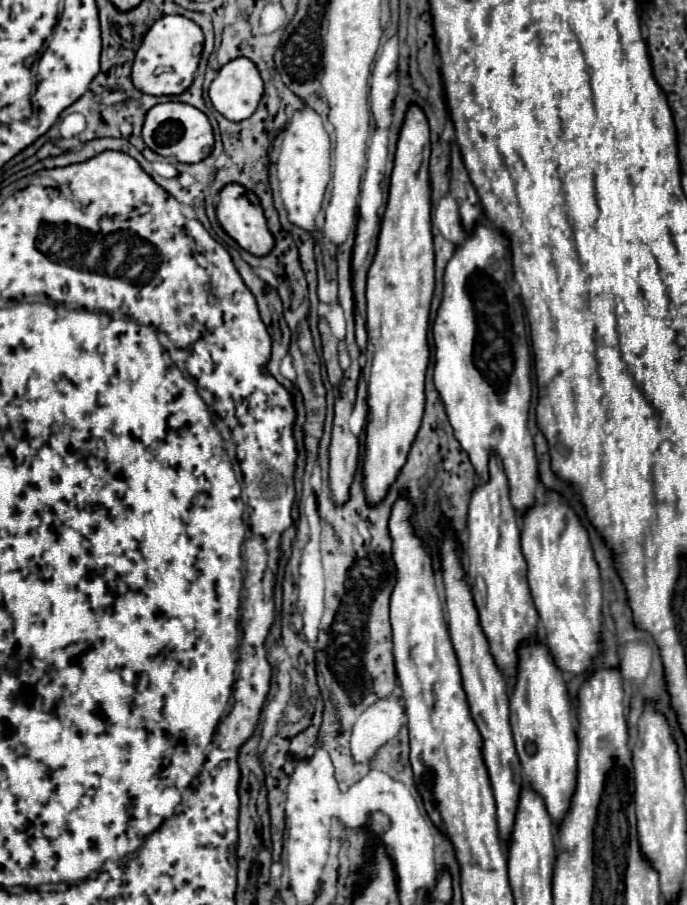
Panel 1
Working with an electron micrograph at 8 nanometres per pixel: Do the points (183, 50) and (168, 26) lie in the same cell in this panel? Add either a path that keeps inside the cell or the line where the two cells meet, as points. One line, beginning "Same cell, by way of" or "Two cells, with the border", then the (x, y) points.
Same cell, by way of (182, 35)

